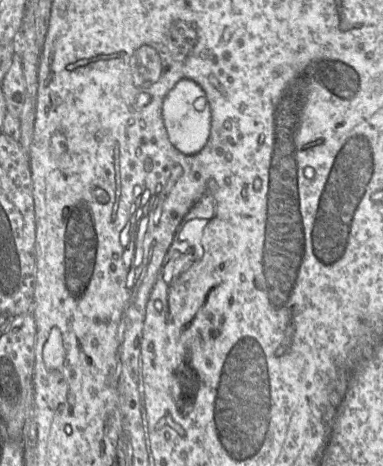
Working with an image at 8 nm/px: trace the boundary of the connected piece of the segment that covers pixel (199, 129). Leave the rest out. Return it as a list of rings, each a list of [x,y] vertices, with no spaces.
[[[183,79],[173,87],[164,99],[162,117],[170,142],[182,154],[195,155],[207,144],[211,132],[210,103],[194,81]]]

